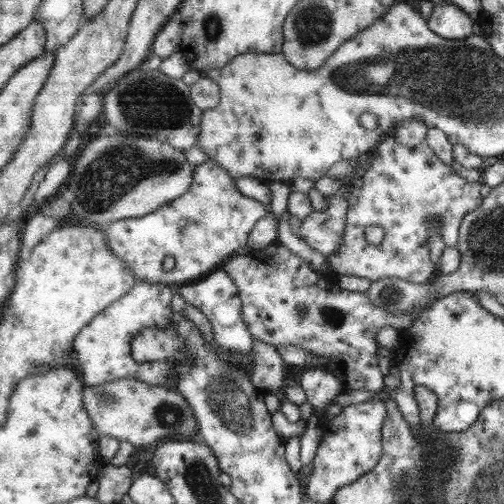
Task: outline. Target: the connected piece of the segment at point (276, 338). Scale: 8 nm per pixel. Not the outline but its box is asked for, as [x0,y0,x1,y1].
[221,244,432,391]

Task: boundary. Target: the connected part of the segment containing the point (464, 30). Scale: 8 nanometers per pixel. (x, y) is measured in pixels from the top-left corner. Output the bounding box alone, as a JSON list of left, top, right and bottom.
[428,1,475,39]

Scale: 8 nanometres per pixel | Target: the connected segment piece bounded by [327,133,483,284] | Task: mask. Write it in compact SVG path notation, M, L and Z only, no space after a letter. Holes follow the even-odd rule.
M388 134L377 145L368 160L366 169L359 176L362 180L360 188L353 188L348 196L346 228L341 235L340 247L327 257L330 273L334 276L357 276L374 283L375 281L393 277L411 284L427 284L437 274L437 265L429 257L430 234L442 225L444 246L457 245L459 228L462 220L474 210L481 208L483 197L480 193L482 181L467 182L460 177L448 164L438 159L432 148L424 142L409 148L394 136ZM378 225L384 229L384 238L377 246L368 244L364 238L366 226Z

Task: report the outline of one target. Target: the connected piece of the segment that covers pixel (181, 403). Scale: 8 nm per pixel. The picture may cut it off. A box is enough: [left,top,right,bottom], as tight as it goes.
[82,379,198,446]

